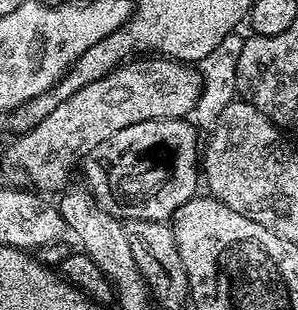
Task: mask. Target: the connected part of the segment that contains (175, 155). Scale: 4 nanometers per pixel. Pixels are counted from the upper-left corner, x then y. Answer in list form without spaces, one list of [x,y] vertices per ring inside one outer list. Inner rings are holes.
[[[187,118],[138,121],[138,125],[126,125],[126,129],[110,133],[106,141],[94,145],[94,149],[86,153],[82,161],[83,182],[104,210],[121,221],[134,219],[169,222],[186,201],[195,198],[196,179],[198,183],[202,175],[202,139],[196,136],[195,125],[188,122],[192,121]],[[146,172],[153,172],[156,177],[150,193],[143,195],[142,204],[136,203],[133,207],[120,209],[119,201],[112,199],[116,191],[112,183]]]

